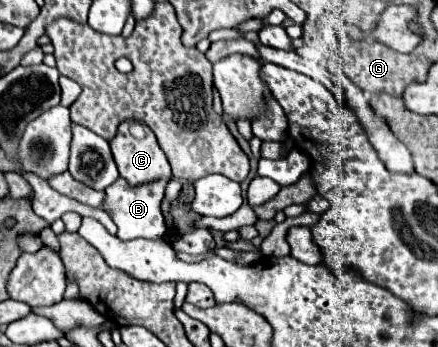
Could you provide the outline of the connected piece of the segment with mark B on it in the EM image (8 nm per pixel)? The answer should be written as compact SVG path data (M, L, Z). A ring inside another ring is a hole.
M117 179L117 183L109 185L105 191L105 202L103 209L111 217L117 226L116 236L123 241L127 239L161 239L167 231L163 213L161 213L161 201L165 197L165 187L169 179L151 181L147 185L127 185L127 181Z

